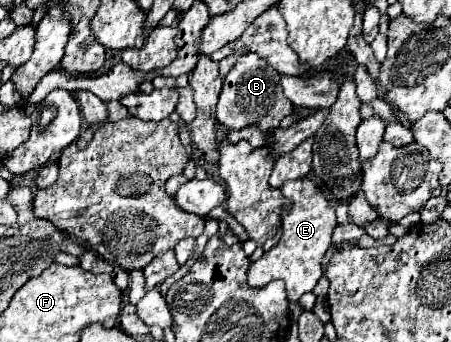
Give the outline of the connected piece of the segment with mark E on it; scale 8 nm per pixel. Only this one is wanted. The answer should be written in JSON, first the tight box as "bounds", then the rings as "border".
{"bounds":[248,179,336,301],"border":[[[298,179],[298,181],[286,181],[286,185],[280,187],[286,201],[292,203],[290,209],[282,211],[282,235],[280,241],[264,253],[258,261],[254,261],[248,269],[248,285],[250,287],[264,287],[266,283],[274,279],[282,279],[286,283],[288,301],[298,301],[304,293],[312,291],[318,283],[322,269],[320,261],[326,253],[326,249],[332,243],[332,231],[336,227],[336,215],[330,207],[326,195],[310,181],[310,179]]]}

